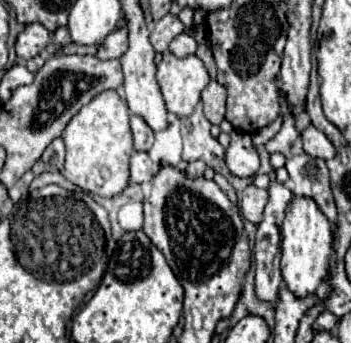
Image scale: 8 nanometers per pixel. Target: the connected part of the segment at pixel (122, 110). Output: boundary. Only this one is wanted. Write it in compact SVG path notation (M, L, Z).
M105 90L97 94L89 104L85 104L63 130L63 142L67 148L65 170L61 174L83 188L85 192L97 196L117 196L129 184L129 158L135 152L129 128L129 108L119 98L115 90Z

